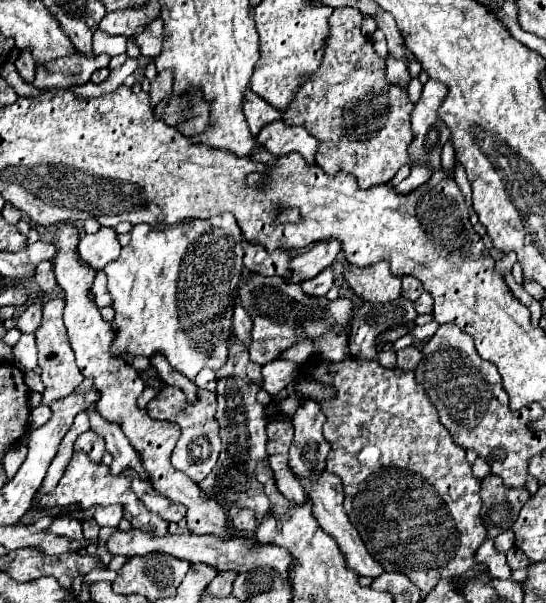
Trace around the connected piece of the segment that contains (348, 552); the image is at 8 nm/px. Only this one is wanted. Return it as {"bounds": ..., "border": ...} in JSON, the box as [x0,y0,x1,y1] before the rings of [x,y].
{"bounds":[299,471,383,577],"border":[[[323,471],[317,479],[305,479],[305,477],[301,477],[299,483],[301,483],[307,499],[313,503],[313,517],[317,519],[317,523],[321,525],[321,529],[325,529],[327,535],[331,535],[337,541],[339,549],[347,557],[347,565],[357,575],[365,575],[365,577],[377,577],[377,575],[381,575],[383,573],[383,567],[367,553],[367,549],[365,549],[359,533],[357,533],[357,529],[353,529],[353,525],[349,523],[349,519],[347,519],[347,515],[343,511],[343,497],[345,495],[343,495],[341,479],[337,475],[333,475],[333,473]]]}

